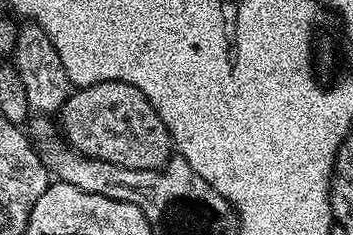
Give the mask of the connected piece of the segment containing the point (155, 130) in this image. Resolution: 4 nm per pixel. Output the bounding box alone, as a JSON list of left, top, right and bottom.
[58,81,174,171]

